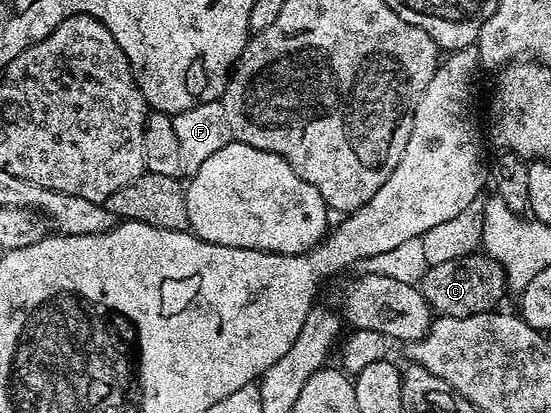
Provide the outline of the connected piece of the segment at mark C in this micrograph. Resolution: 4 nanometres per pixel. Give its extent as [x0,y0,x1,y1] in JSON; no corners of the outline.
[417,254,508,318]

